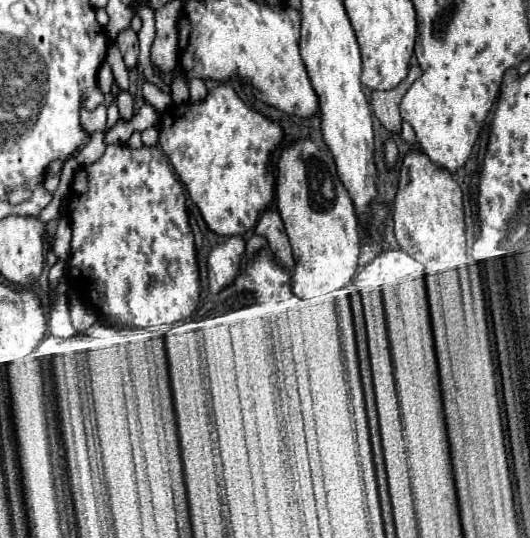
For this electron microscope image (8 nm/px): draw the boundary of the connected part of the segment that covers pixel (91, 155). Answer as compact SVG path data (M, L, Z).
M105 127L103 131L97 131L97 133L91 135L91 141L89 141L89 143L81 149L81 153L77 155L77 163L79 163L81 167L95 163L95 161L103 155L103 151L105 151L105 147L107 147L107 143L105 143L107 131L109 131L109 127Z

